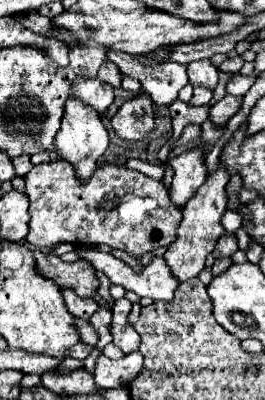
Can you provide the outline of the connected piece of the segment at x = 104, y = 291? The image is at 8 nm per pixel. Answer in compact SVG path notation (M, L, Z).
M96 271L96 275L98 276L100 281L99 294L105 302L111 305L110 310L112 311L114 300L112 299L109 293L109 287L111 283L101 271Z

